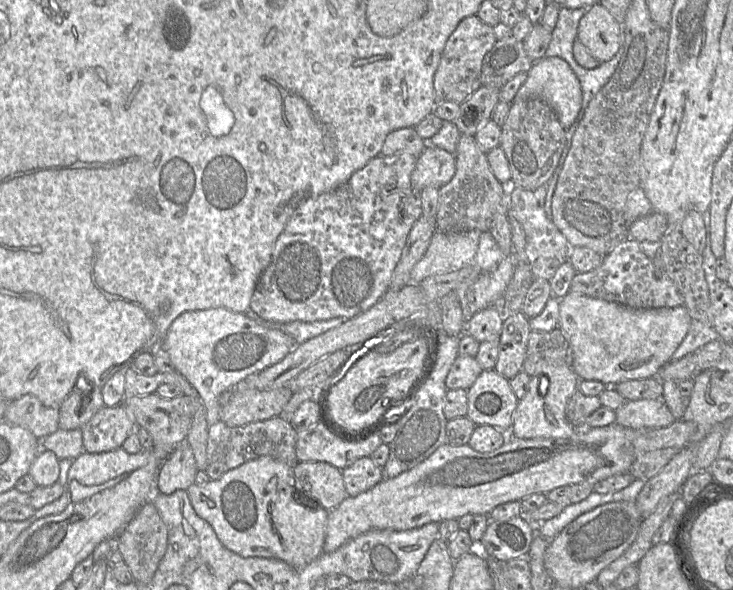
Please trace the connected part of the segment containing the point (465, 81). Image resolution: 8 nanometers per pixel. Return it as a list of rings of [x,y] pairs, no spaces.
[[[476,15],[466,17],[458,24],[446,42],[434,74],[434,90],[438,102],[454,102],[461,105],[482,86],[482,62],[496,41],[493,27],[482,22]]]

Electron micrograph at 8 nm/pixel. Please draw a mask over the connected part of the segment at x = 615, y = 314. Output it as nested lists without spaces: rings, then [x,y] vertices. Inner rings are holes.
[[[568,292],[559,301],[559,322],[571,348],[571,366],[580,380],[600,381],[614,386],[627,380],[656,377],[658,371],[672,360],[672,355],[686,334],[692,318],[687,308],[633,308],[617,302],[591,298],[577,292]]]

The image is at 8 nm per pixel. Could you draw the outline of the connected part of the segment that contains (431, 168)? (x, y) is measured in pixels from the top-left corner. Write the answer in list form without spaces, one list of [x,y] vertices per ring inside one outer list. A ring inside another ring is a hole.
[[[427,145],[417,158],[411,174],[411,185],[416,193],[427,187],[441,187],[449,183],[456,171],[455,155]]]

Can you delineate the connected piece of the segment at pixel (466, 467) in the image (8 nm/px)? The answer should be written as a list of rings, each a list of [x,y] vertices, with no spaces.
[[[616,423],[597,428],[576,428],[574,436],[567,439],[514,437],[509,443],[490,452],[478,452],[469,445],[444,443],[428,458],[398,476],[383,479],[369,490],[355,497],[346,497],[336,508],[329,512],[323,552],[331,553],[349,540],[374,529],[410,530],[425,524],[440,523],[449,519],[458,520],[466,514],[489,515],[498,505],[521,501],[535,494],[547,494],[555,488],[596,482],[608,477],[629,473],[633,463],[634,439],[639,433]]]

